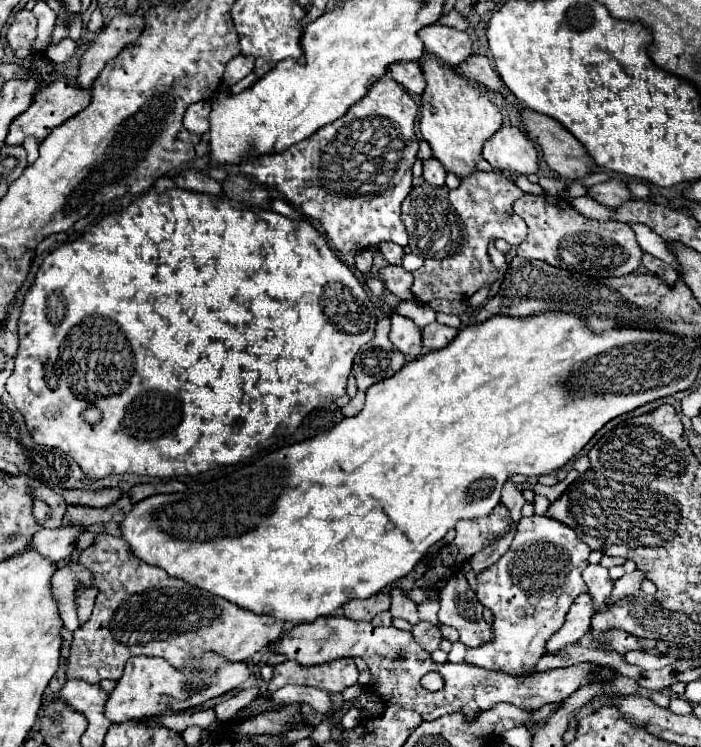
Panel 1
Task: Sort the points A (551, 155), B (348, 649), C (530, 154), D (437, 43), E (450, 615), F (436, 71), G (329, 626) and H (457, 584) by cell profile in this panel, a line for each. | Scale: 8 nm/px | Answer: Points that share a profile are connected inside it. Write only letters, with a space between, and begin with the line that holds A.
A
B G
C
D
E H
F

